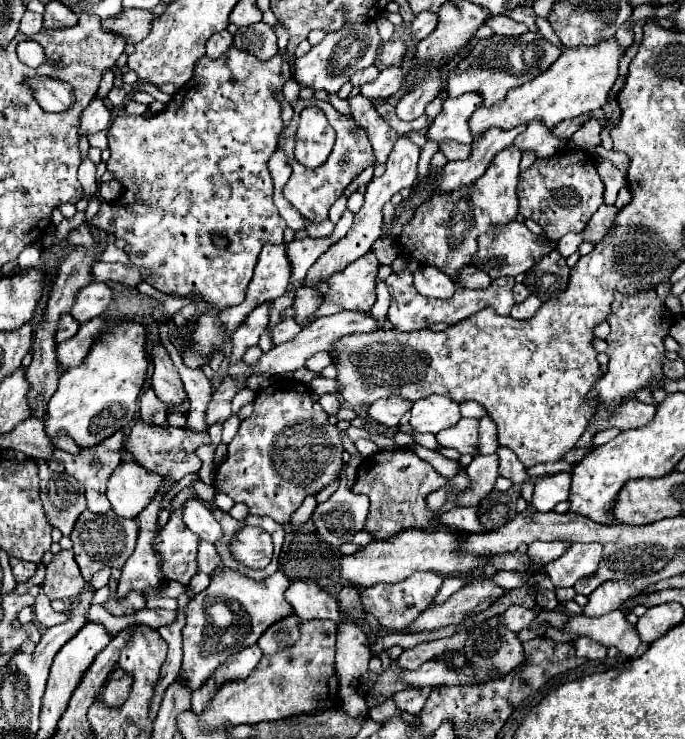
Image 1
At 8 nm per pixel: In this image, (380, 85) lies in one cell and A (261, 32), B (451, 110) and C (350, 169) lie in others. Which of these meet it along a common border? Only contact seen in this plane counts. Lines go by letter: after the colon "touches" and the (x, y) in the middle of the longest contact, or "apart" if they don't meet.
A: apart
B: apart
C: apart

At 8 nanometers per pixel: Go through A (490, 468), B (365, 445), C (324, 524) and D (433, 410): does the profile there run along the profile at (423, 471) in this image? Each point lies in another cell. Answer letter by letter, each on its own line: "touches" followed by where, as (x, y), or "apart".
A: touches (467, 489)
B: touches (372, 454)
C: touches (369, 505)
D: apart

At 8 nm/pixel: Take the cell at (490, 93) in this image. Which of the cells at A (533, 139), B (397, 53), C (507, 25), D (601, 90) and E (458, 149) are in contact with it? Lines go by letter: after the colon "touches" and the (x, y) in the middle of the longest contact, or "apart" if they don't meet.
A: apart
B: apart
C: touches (510, 35)
D: touches (522, 84)
E: apart

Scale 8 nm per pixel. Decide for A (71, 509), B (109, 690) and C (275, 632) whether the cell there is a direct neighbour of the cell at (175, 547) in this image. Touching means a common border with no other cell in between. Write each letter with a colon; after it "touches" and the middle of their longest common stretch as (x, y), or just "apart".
A: apart
B: apart
C: apart

